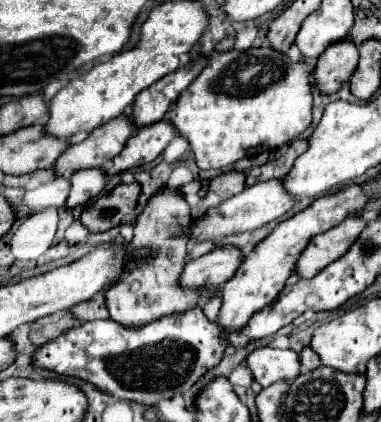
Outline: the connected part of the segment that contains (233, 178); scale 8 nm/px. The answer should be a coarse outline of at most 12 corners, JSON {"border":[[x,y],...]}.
{"border":[[229,172],[213,178],[203,206],[207,208],[219,206],[223,200],[239,194],[245,188],[241,172]]}

